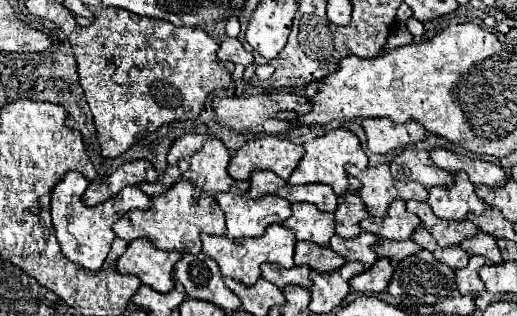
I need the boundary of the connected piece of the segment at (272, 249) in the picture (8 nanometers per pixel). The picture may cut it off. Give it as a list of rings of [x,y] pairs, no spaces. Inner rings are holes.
[[[268,226],[268,230],[260,238],[230,240],[226,236],[208,236],[208,234],[202,236],[202,252],[206,256],[210,256],[212,260],[216,260],[222,276],[230,276],[246,286],[254,286],[254,282],[260,278],[262,262],[276,262],[284,268],[292,268],[294,266],[294,260],[292,260],[294,246],[296,246],[296,238],[294,238],[292,230],[288,230],[284,226]]]

